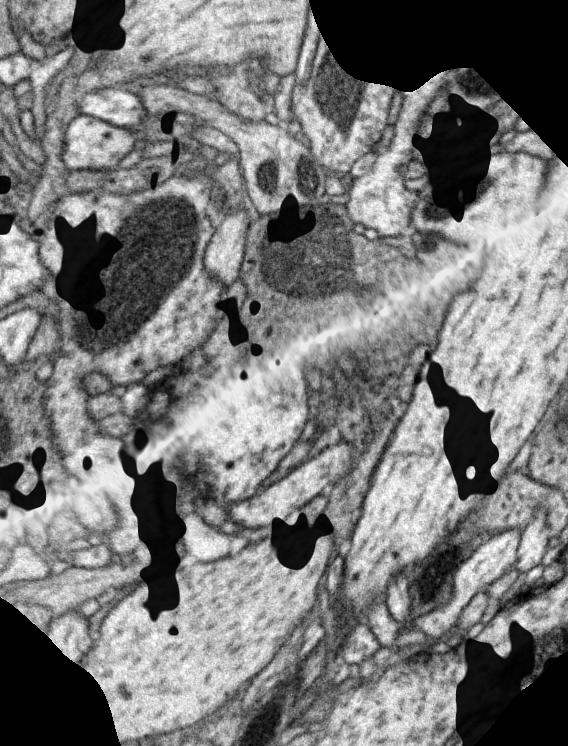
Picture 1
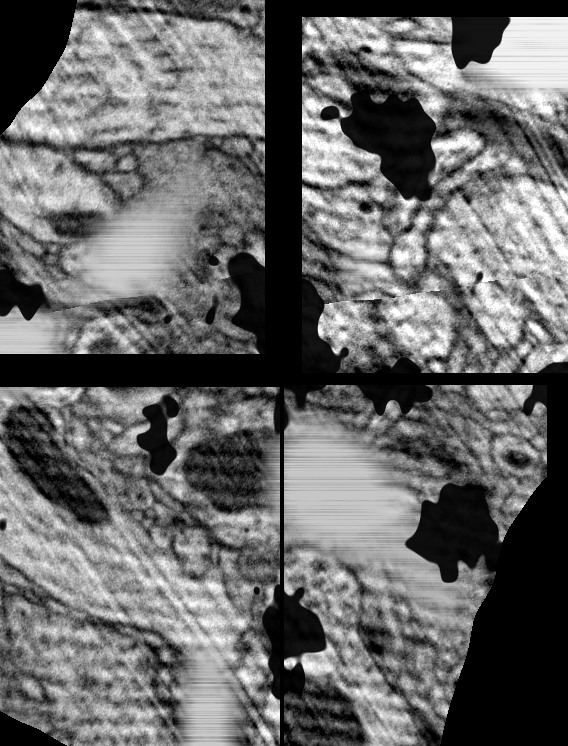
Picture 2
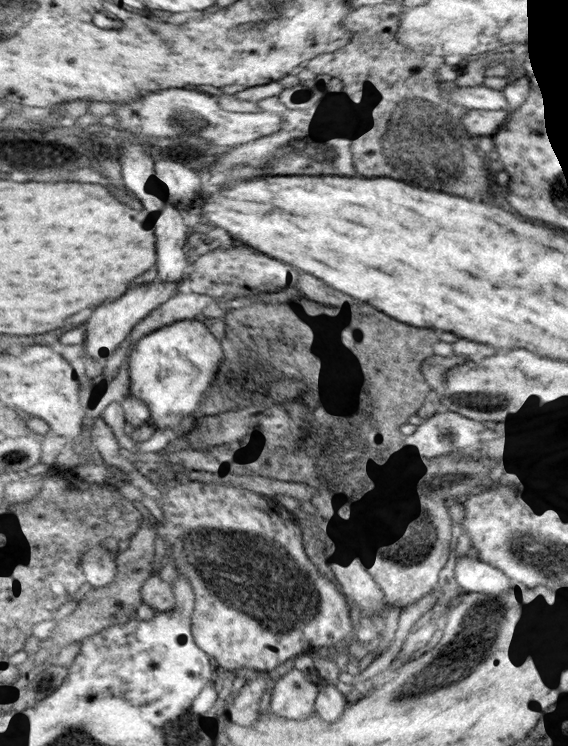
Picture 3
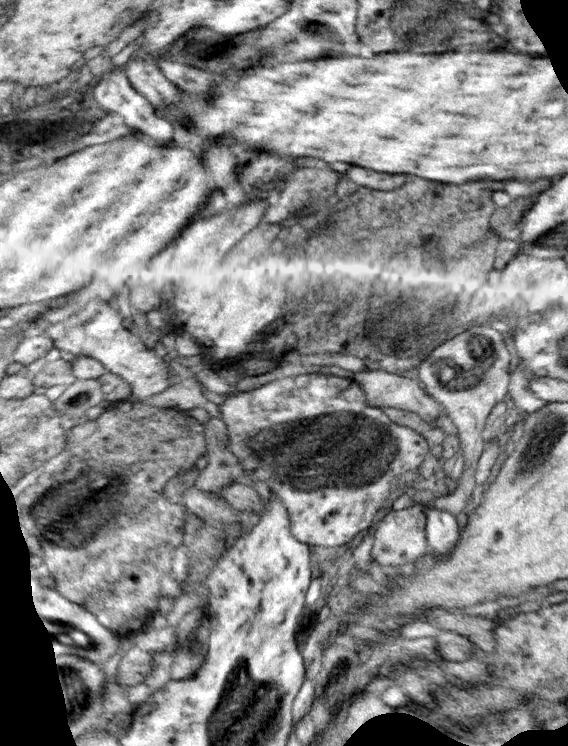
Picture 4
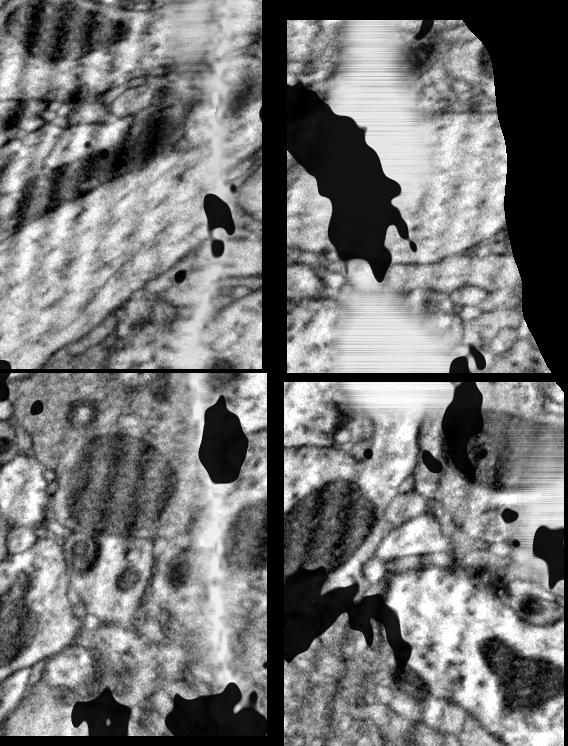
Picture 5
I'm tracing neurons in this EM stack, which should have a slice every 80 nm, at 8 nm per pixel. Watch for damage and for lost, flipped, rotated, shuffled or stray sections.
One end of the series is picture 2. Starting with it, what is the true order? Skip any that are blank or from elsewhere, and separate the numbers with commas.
2, 3, 4, 1, 5

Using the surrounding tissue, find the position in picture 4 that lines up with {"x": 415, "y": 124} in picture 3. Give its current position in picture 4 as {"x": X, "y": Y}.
{"x": 414, "y": 0}

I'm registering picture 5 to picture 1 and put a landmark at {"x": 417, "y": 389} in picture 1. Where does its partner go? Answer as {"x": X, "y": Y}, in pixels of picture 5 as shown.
{"x": 98, "y": 321}

